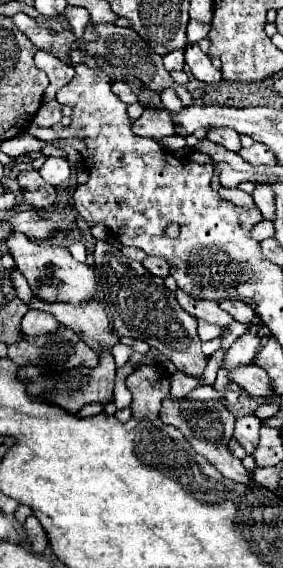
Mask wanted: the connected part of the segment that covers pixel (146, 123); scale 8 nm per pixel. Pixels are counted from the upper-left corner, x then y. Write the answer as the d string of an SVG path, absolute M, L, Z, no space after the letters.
M147 107L143 115L135 121L133 131L141 137L151 137L151 139L161 139L167 135L175 133L175 125L171 119L171 113L165 109L151 109Z

